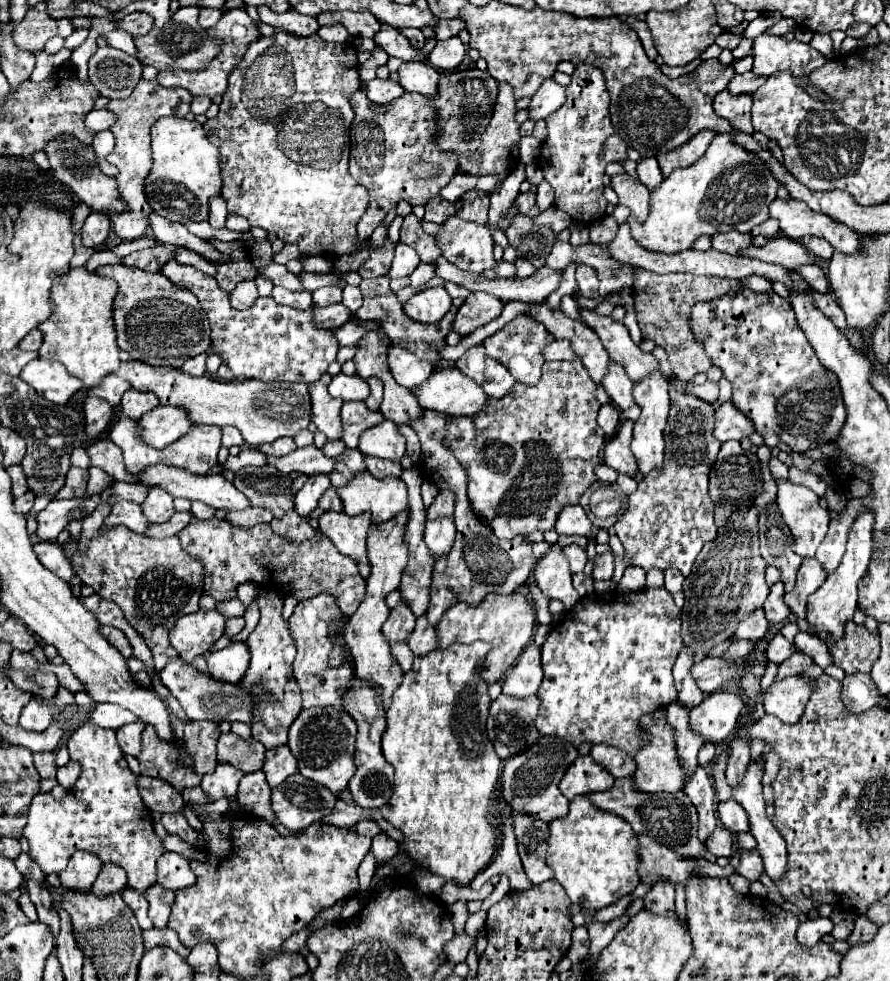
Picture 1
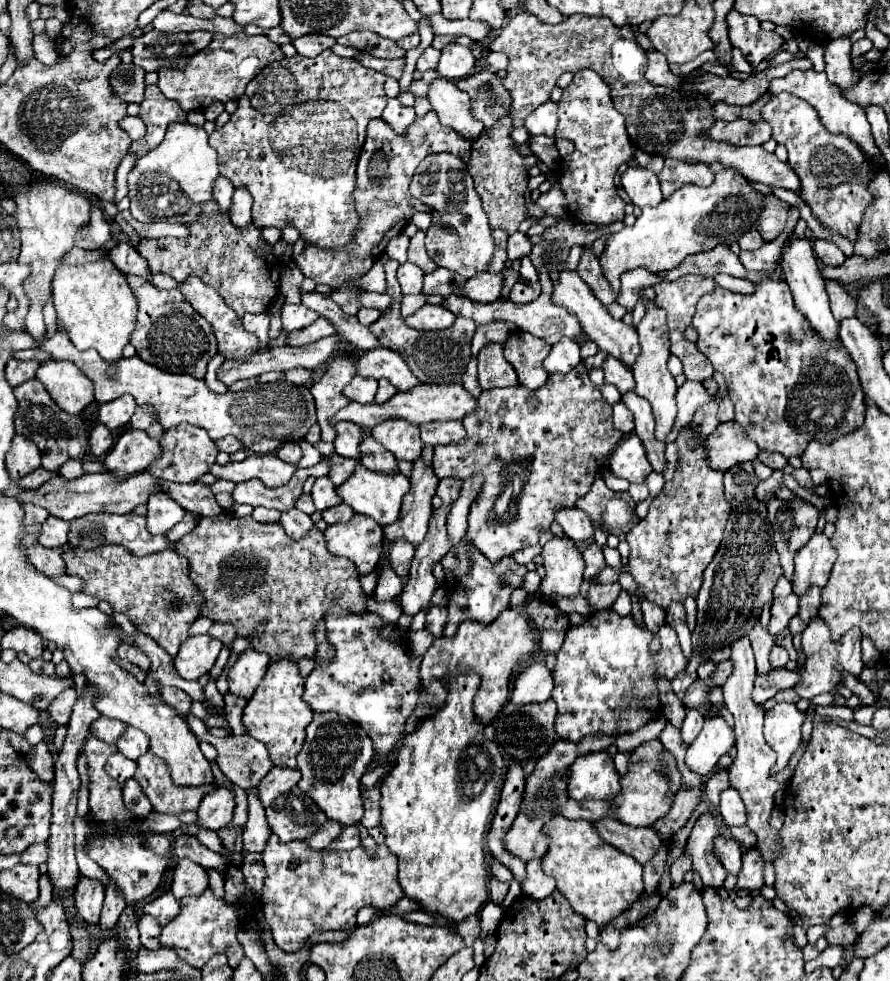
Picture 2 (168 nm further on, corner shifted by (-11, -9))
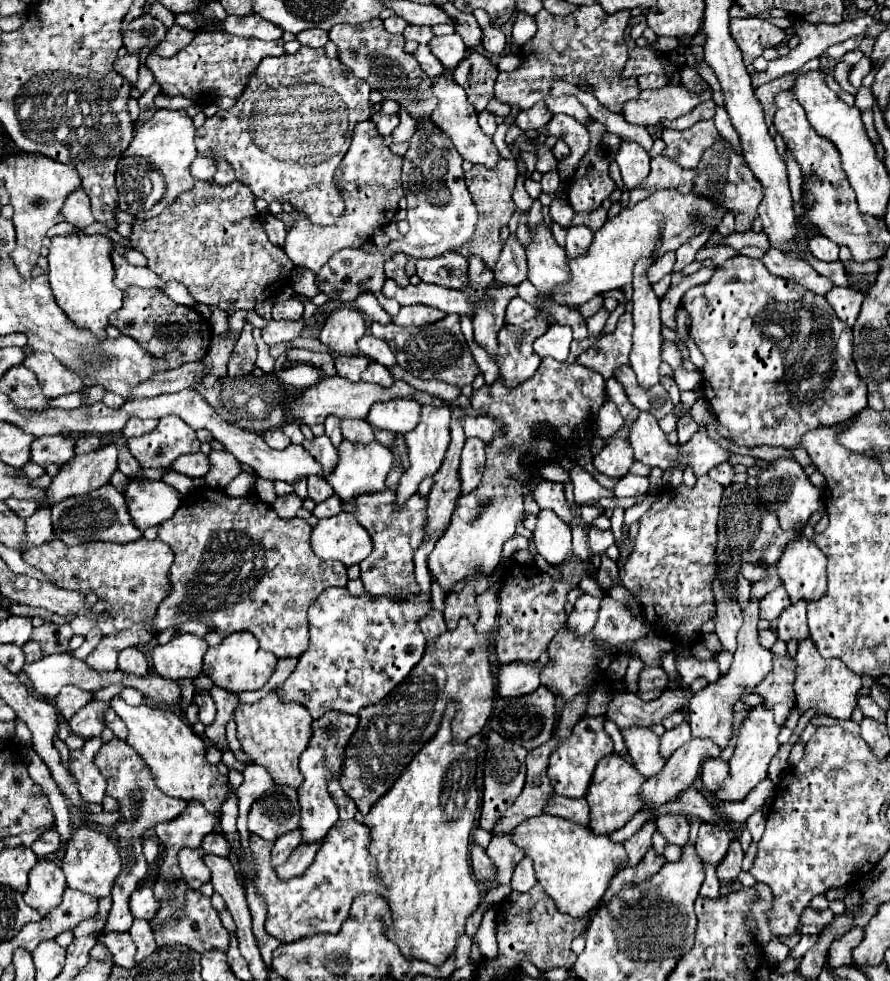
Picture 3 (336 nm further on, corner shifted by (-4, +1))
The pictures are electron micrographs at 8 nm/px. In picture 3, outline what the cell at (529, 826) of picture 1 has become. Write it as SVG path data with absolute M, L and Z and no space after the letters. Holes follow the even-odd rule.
M523 858L515 872L513 872L513 880L511 880L511 890L515 892L529 892L533 886L537 884L537 878L535 878L535 870L533 870L533 862L529 858Z

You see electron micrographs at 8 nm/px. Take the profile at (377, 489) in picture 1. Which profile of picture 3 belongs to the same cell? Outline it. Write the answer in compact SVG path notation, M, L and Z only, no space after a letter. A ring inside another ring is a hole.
M343 440L341 446L337 448L337 452L339 452L339 462L337 462L335 470L327 476L327 482L333 486L335 494L341 500L351 502L353 496L359 496L365 492L379 492L381 488L385 488L385 478L393 464L393 454L387 446L383 446L379 442L357 444L357 442Z

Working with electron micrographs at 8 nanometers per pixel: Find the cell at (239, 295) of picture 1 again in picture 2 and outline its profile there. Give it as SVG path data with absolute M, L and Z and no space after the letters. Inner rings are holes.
M264 312L264 314L244 314L242 318L242 326L252 332L252 334L258 334L258 338L262 342L268 340L268 330L270 330L270 316Z

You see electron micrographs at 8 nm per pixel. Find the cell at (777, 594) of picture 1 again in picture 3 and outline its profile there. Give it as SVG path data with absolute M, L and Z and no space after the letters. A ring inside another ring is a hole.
M781 586L781 588L769 592L765 598L761 598L761 602L759 602L759 614L761 614L761 618L765 618L765 620L775 620L775 618L779 618L779 614L781 614L789 604L791 604L791 602L789 602L789 596L787 596L785 588Z

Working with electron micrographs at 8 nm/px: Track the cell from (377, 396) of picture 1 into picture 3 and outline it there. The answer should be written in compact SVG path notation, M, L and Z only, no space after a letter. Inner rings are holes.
M371 362L371 364L365 368L365 372L361 374L361 380L363 380L363 382L381 384L381 386L389 386L389 384L395 382L393 376L391 376L391 372L389 372L383 364L379 364L379 362Z

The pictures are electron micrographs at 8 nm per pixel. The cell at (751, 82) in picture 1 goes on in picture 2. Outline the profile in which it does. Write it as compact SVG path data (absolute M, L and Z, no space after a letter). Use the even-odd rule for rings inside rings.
M718 102L718 104L716 104L716 120L726 120L726 122L738 120L738 118L740 118L742 108L744 108L744 106L736 106L736 104Z

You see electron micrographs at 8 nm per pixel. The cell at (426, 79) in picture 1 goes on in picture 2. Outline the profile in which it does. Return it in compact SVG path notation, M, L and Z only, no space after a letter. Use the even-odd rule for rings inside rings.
M436 78L428 88L428 100L432 104L432 110L436 110L440 122L444 122L444 126L460 130L470 142L482 134L484 126L480 122L472 122L470 118L468 94L458 90L454 82Z

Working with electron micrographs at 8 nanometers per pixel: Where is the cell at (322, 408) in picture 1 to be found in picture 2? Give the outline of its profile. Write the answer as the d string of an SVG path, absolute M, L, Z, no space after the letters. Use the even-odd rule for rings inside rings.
M344 354L344 358L340 358L340 362L332 362L328 366L328 370L320 378L320 382L316 382L316 386L312 386L312 390L310 390L316 400L318 424L322 428L324 442L334 442L334 438L336 438L336 428L330 422L334 412L338 412L350 404L350 400L344 398L342 388L354 378L354 374L352 374L354 362L356 362L356 358Z

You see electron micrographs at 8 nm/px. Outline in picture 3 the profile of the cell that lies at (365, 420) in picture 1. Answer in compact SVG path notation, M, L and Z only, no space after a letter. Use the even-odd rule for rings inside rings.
M329 416L327 420L325 420L325 434L331 438L331 442L333 442L333 446L337 448L339 444L341 444L341 440L343 440L343 436L341 436L341 430L339 430L339 418L335 418L335 416Z

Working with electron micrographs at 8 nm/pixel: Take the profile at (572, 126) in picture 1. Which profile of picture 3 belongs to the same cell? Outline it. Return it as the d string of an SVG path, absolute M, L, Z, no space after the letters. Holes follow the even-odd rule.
M591 120L591 124L587 124L587 130L591 134L591 148L579 162L573 182L569 186L569 196L567 196L567 202L575 212L597 210L601 202L609 198L611 192L615 190L615 182L609 178L609 172L607 172L609 162L605 160L605 154L601 148L605 126Z

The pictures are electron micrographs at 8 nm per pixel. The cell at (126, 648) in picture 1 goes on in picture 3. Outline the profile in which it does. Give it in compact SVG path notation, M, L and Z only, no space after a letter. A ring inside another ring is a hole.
M125 648L119 656L117 666L121 672L131 672L137 676L145 676L149 672L149 662L139 648Z

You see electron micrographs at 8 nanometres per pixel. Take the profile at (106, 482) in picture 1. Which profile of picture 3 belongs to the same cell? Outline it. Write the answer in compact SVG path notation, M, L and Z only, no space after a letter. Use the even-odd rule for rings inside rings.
M39 508L33 516L27 518L27 536L25 536L23 546L25 548L41 546L51 538L51 534L53 534L51 512L49 512L49 508Z

